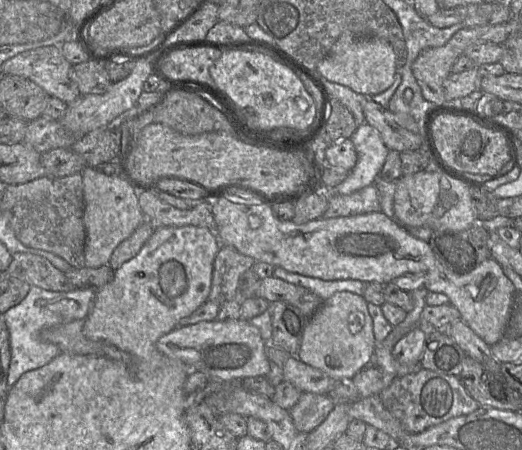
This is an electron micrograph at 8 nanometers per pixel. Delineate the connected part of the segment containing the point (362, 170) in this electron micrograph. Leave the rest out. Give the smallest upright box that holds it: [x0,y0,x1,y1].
[324,122,389,195]

